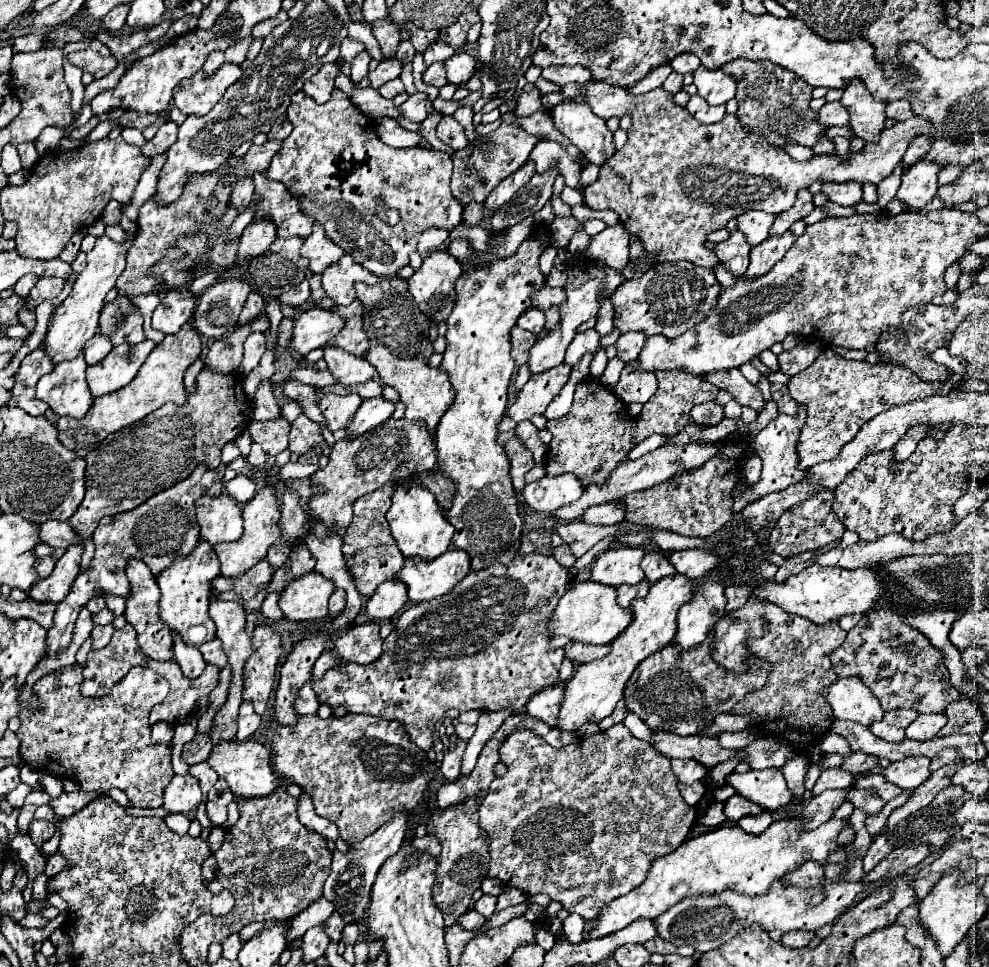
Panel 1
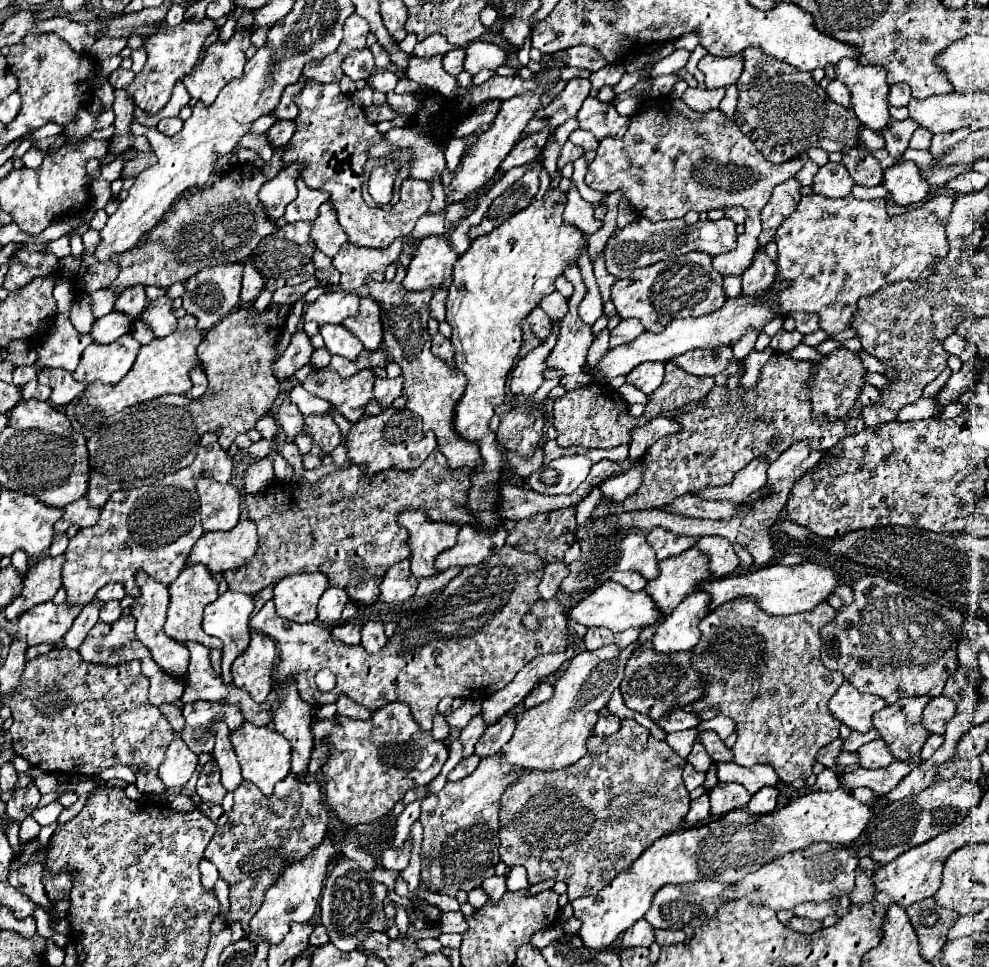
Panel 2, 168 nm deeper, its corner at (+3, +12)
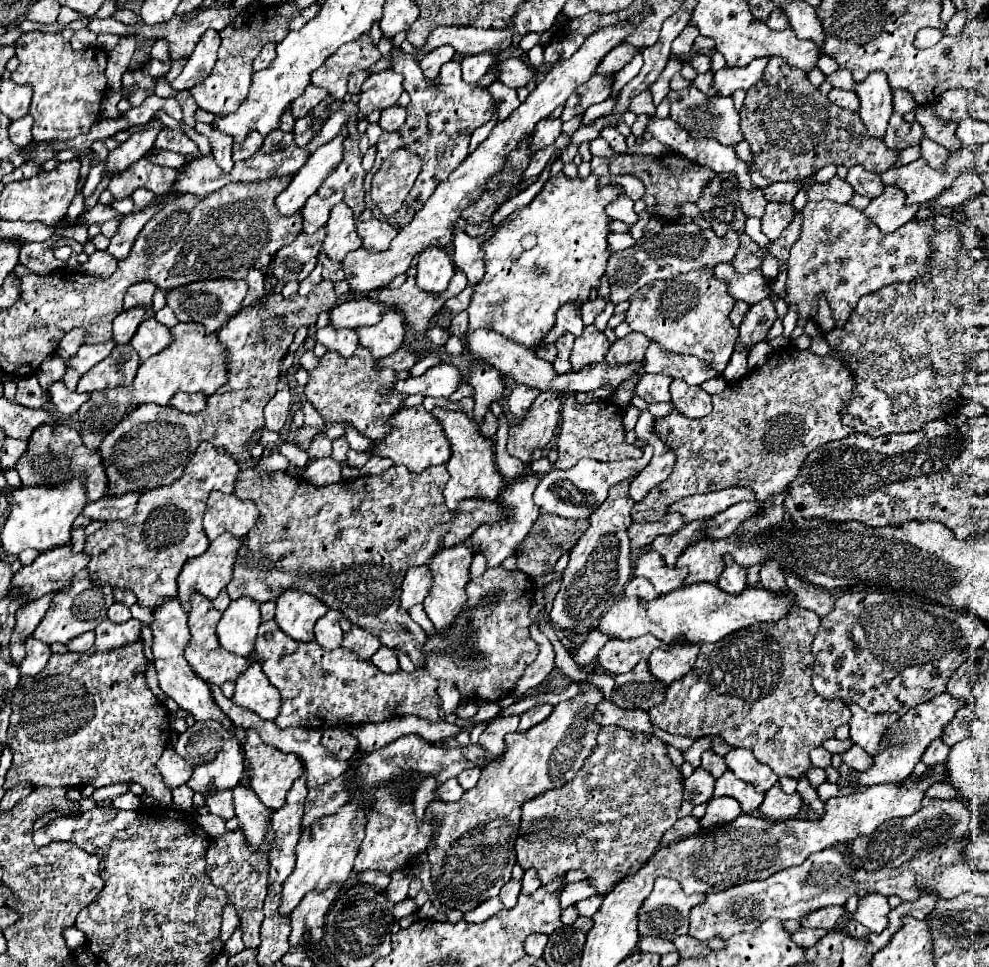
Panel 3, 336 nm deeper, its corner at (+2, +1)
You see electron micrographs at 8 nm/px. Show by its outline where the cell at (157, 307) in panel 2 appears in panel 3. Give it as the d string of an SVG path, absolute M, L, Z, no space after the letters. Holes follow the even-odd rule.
M150 316L138 326L138 330L136 330L134 338L130 340L130 344L134 346L140 360L144 362L146 358L150 358L150 356L162 352L164 348L168 348L170 340L172 340L170 328L160 324L156 318Z

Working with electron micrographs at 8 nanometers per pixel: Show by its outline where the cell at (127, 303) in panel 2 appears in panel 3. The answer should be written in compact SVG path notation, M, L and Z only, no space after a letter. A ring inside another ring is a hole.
M138 282L134 286L130 286L126 290L124 296L124 310L130 310L134 306L142 306L142 308L150 308L152 306L152 294L154 294L154 284L152 282Z

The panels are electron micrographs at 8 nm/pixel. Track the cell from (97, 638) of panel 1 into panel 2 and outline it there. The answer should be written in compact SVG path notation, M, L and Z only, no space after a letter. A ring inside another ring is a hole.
M107 601L101 605L101 621L105 623L113 623L123 615L123 609L119 605L119 601Z

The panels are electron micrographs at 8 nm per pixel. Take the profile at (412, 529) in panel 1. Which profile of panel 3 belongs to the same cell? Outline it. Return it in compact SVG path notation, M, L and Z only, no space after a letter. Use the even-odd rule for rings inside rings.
M456 544L450 548L440 548L428 562L430 574L432 574L432 586L428 596L424 598L424 608L428 618L438 630L448 628L454 622L454 616L462 610L462 604L466 602L466 582L468 582L468 568L472 562L472 550L466 544Z

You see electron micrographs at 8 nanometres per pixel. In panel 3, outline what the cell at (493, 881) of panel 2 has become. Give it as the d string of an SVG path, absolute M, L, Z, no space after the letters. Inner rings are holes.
M510 880L510 882L506 882L506 884L502 886L498 898L500 898L500 902L504 904L504 908L512 908L512 906L516 904L518 894L520 894L520 882Z

